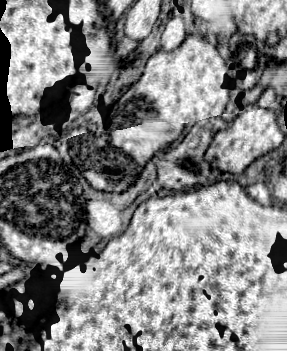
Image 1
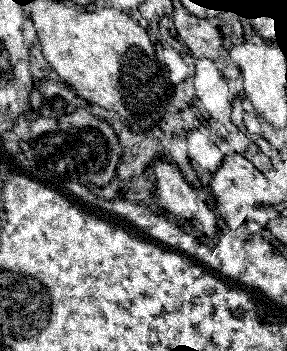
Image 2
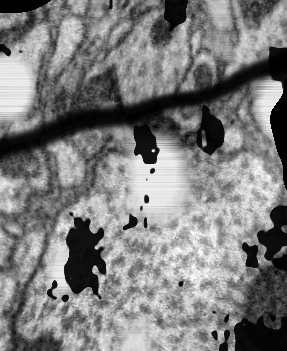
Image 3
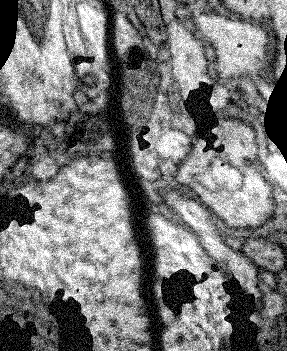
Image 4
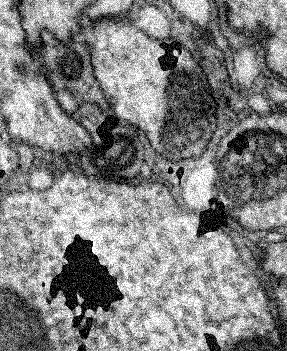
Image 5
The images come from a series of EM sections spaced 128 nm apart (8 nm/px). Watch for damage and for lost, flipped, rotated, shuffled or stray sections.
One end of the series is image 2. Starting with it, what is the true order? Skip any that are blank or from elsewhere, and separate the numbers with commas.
2, 4, 3, 5, 1

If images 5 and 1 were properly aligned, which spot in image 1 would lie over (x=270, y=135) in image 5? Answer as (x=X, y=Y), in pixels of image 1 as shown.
(x=23, y=165)

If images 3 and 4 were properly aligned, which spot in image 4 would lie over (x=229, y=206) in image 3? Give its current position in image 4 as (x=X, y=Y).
(x=41, y=233)

